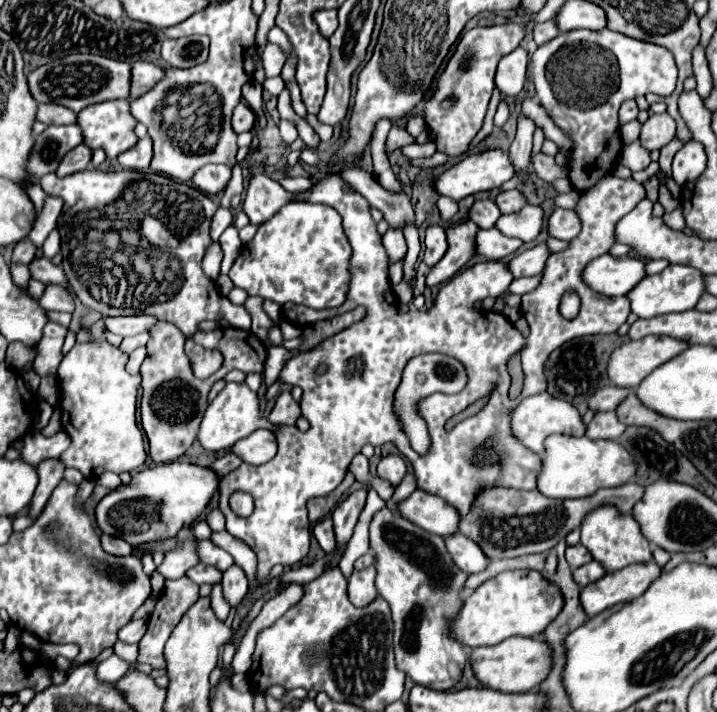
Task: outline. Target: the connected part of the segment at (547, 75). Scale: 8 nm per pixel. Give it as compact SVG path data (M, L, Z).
M576 29L560 33L536 49L532 63L532 81L536 85L540 103L554 123L574 141L568 167L570 181L578 191L588 191L594 187L594 183L608 175L618 161L622 149L618 123L620 103L646 93L658 93L666 97L676 89L678 83L676 61L666 47L624 37L610 29Z

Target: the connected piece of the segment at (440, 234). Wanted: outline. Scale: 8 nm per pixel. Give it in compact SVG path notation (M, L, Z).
M432 225L426 229L426 251L424 251L424 263L428 267L434 267L446 253L446 233L444 233L444 227L438 227L438 225Z

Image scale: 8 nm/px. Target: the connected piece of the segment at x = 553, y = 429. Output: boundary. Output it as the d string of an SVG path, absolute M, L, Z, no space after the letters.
M538 393L532 397L526 397L514 411L512 415L512 431L516 431L516 437L530 447L536 453L544 453L544 441L546 437L560 433L560 435L574 435L574 437L584 437L586 435L586 423L582 419L582 413L568 401L564 399L556 399L548 393Z

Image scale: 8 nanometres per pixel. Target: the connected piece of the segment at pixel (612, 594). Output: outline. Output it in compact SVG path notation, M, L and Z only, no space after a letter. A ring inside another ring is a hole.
M654 561L608 573L606 577L582 589L582 607L592 617L608 607L614 607L616 603L632 601L644 595L646 589L660 577L660 573L662 567L658 567Z

